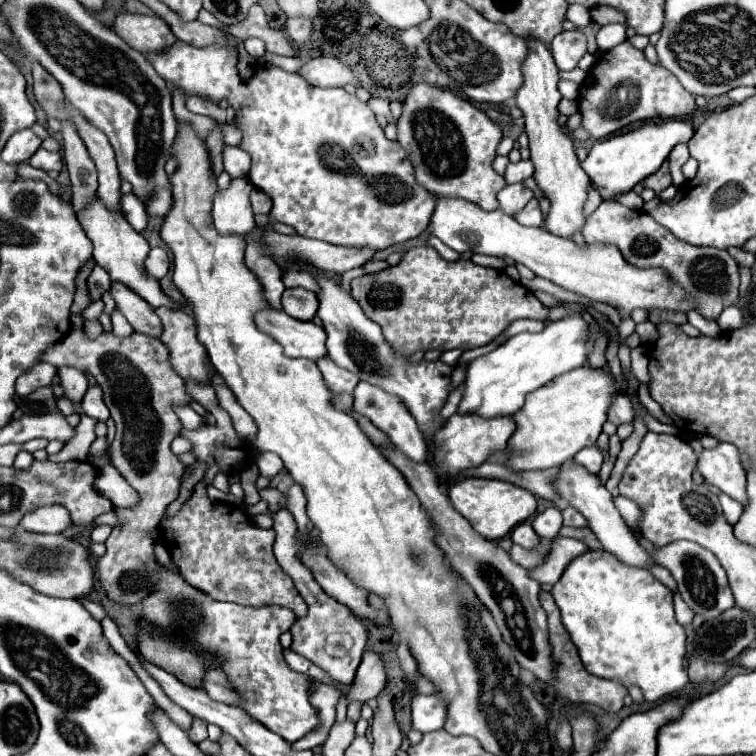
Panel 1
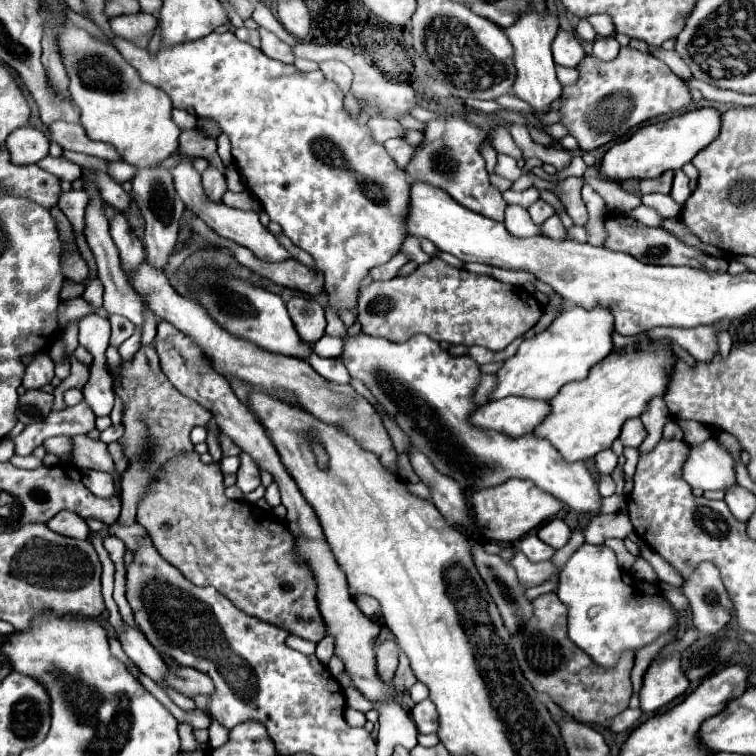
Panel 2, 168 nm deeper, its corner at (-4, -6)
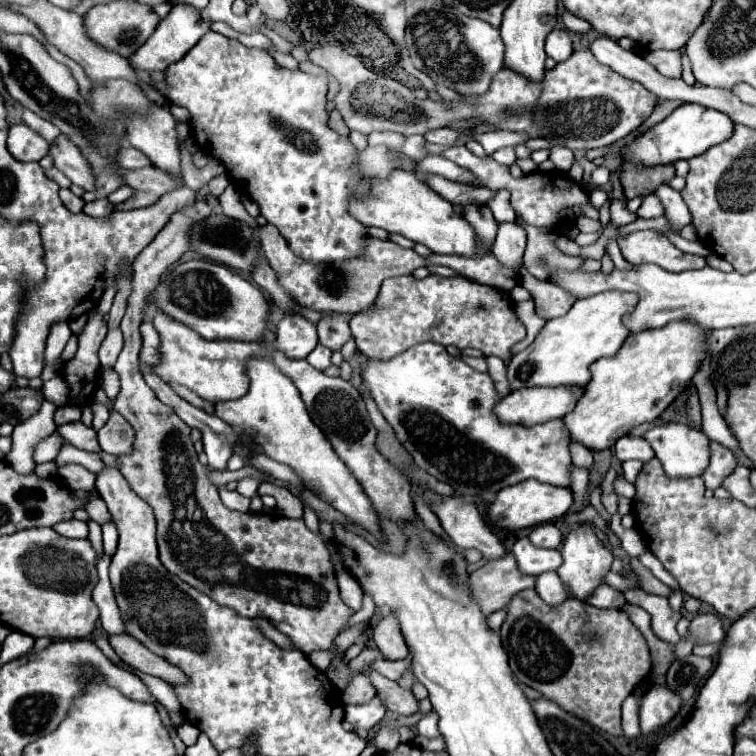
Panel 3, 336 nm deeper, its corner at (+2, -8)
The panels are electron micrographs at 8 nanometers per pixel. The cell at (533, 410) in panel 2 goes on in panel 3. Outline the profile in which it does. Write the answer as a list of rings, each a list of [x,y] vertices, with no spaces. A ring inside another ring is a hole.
[[[526,387],[496,403],[494,415],[504,425],[540,425],[560,419],[582,395],[582,387]]]

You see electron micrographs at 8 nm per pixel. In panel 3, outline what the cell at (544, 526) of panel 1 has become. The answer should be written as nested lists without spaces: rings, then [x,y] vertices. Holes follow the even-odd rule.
[[[544,523],[534,527],[534,531],[528,535],[528,539],[536,545],[536,547],[544,547],[544,549],[558,549],[562,545],[562,531],[554,525],[554,523]]]

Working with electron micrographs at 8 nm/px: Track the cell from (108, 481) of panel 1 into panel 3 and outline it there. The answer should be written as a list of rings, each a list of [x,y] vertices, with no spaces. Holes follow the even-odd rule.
[[[64,465],[58,469],[58,475],[64,481],[64,485],[72,491],[86,491],[86,493],[94,491],[96,475],[80,465]]]

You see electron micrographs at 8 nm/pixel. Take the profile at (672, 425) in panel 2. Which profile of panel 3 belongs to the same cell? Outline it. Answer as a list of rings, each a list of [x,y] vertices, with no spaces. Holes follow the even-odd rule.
[[[668,423],[664,427],[654,427],[646,435],[646,441],[652,445],[656,457],[660,459],[664,471],[672,479],[688,479],[688,477],[700,477],[702,471],[706,471],[710,463],[710,439],[706,433],[696,431],[682,423]]]

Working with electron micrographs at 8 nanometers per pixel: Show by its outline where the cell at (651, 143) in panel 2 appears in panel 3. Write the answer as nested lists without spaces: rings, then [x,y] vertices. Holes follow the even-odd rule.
[[[682,103],[664,121],[656,123],[646,133],[632,139],[630,145],[622,147],[622,159],[630,161],[634,165],[642,165],[642,167],[644,165],[648,165],[648,167],[670,165],[680,159],[692,159],[696,155],[702,155],[710,147],[726,141],[732,135],[732,129],[734,129],[734,123],[724,113],[706,109],[696,103]]]

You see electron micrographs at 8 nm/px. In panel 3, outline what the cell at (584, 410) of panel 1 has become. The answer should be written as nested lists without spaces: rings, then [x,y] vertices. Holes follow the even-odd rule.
[[[692,321],[668,323],[662,329],[632,333],[614,359],[598,359],[598,363],[590,367],[592,379],[584,385],[576,407],[562,417],[570,441],[594,451],[610,449],[636,425],[660,417],[698,371],[704,357],[704,335],[706,331]]]

